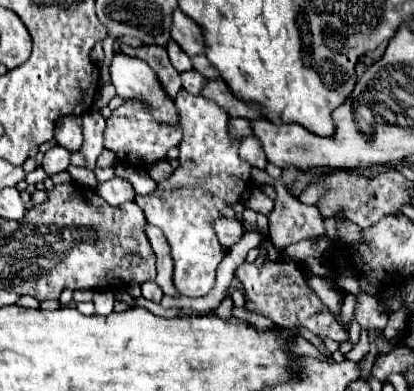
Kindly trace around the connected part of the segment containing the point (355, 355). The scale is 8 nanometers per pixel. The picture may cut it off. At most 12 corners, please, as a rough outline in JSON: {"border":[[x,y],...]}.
{"border":[[368,332],[360,334],[358,344],[345,355],[360,361],[368,350]]}

